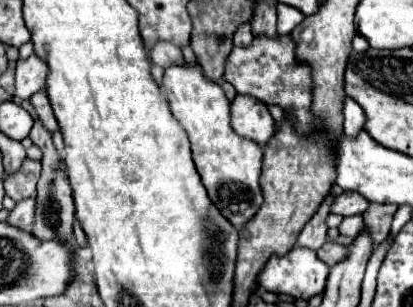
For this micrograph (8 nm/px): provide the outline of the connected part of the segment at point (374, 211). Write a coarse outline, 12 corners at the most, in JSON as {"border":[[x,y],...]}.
{"border":[[375,205],[363,213],[373,251],[389,235],[395,205]]}

